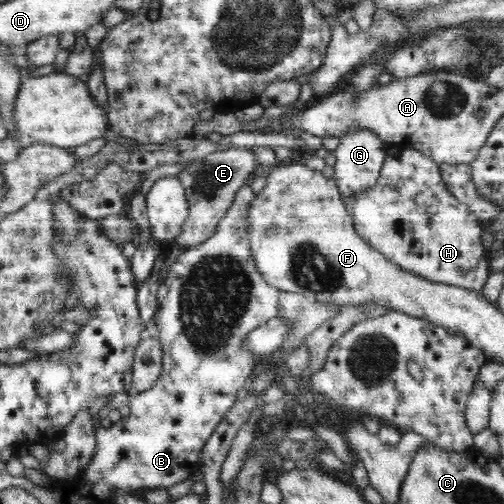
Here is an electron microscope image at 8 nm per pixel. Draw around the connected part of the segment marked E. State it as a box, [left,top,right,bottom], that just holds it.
[174,146,258,250]

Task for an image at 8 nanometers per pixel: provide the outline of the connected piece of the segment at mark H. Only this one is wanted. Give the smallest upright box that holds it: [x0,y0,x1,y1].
[344,149,489,294]

